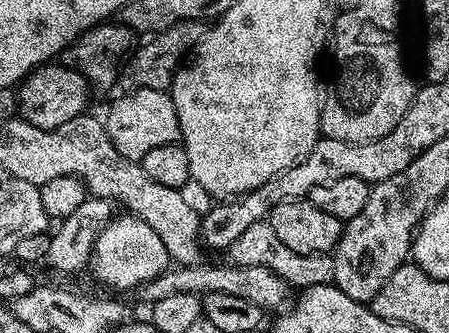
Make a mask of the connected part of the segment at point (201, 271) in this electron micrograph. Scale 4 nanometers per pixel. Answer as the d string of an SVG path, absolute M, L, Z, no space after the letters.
M226 264L227 266L181 266L176 265L169 268L161 276L157 276L142 287L141 295L144 303L150 304L157 300L165 300L165 296L177 296L181 292L198 294L200 296L209 292L226 292L229 296L241 296L241 300L249 300L249 304L257 304L264 312L279 312L288 305L287 293L289 287L287 281L281 276L277 276L273 271L260 266L237 266Z

